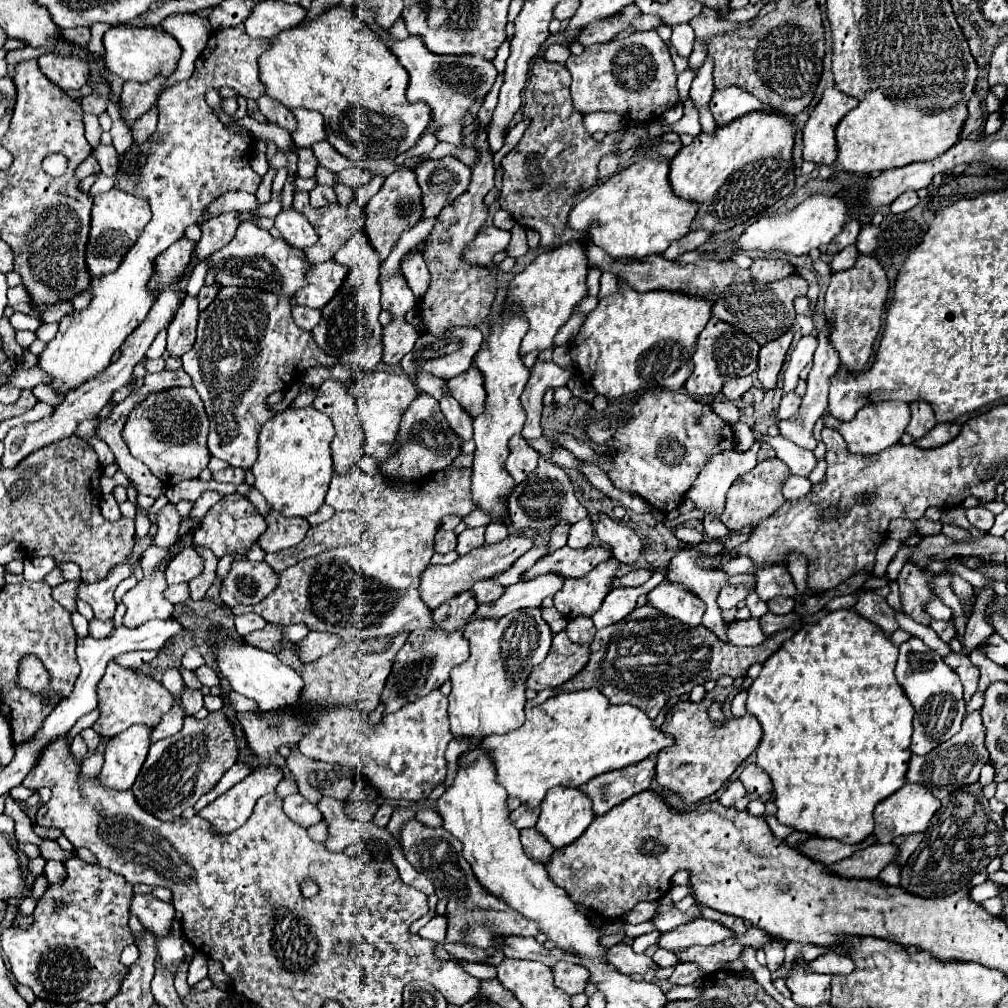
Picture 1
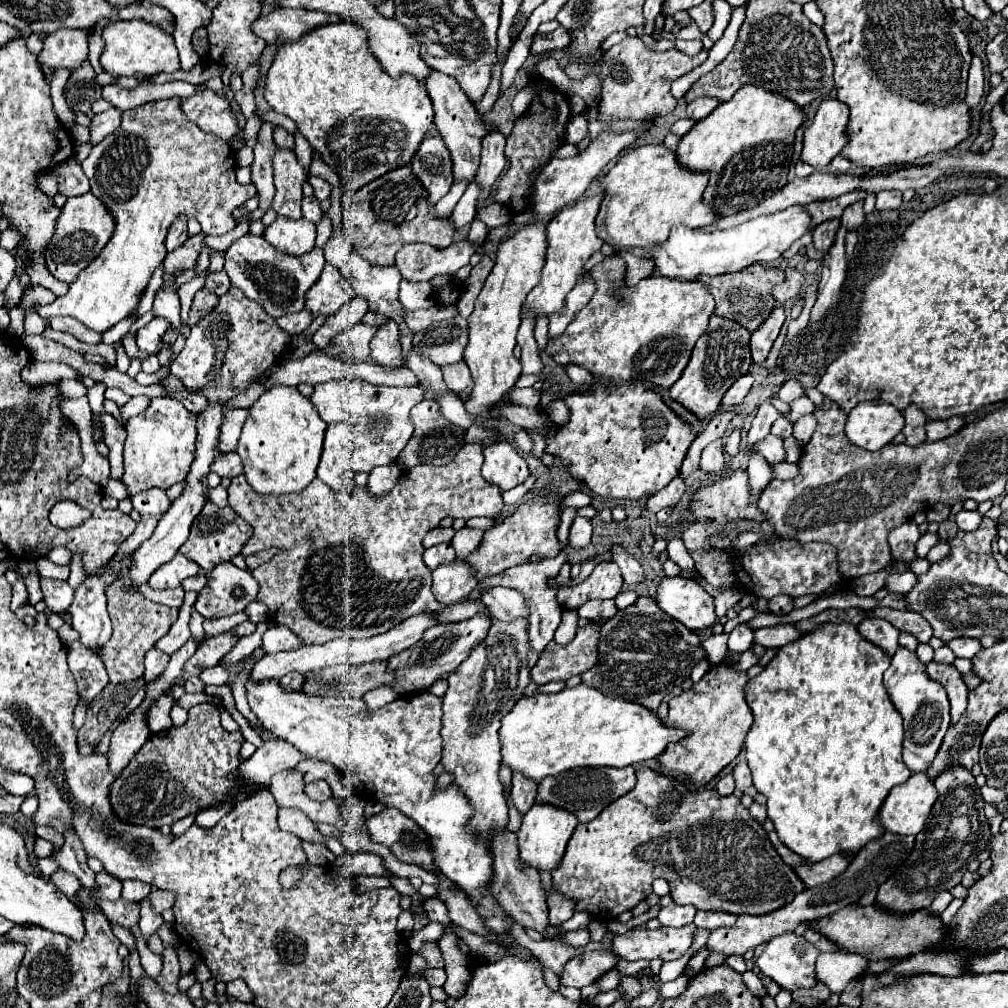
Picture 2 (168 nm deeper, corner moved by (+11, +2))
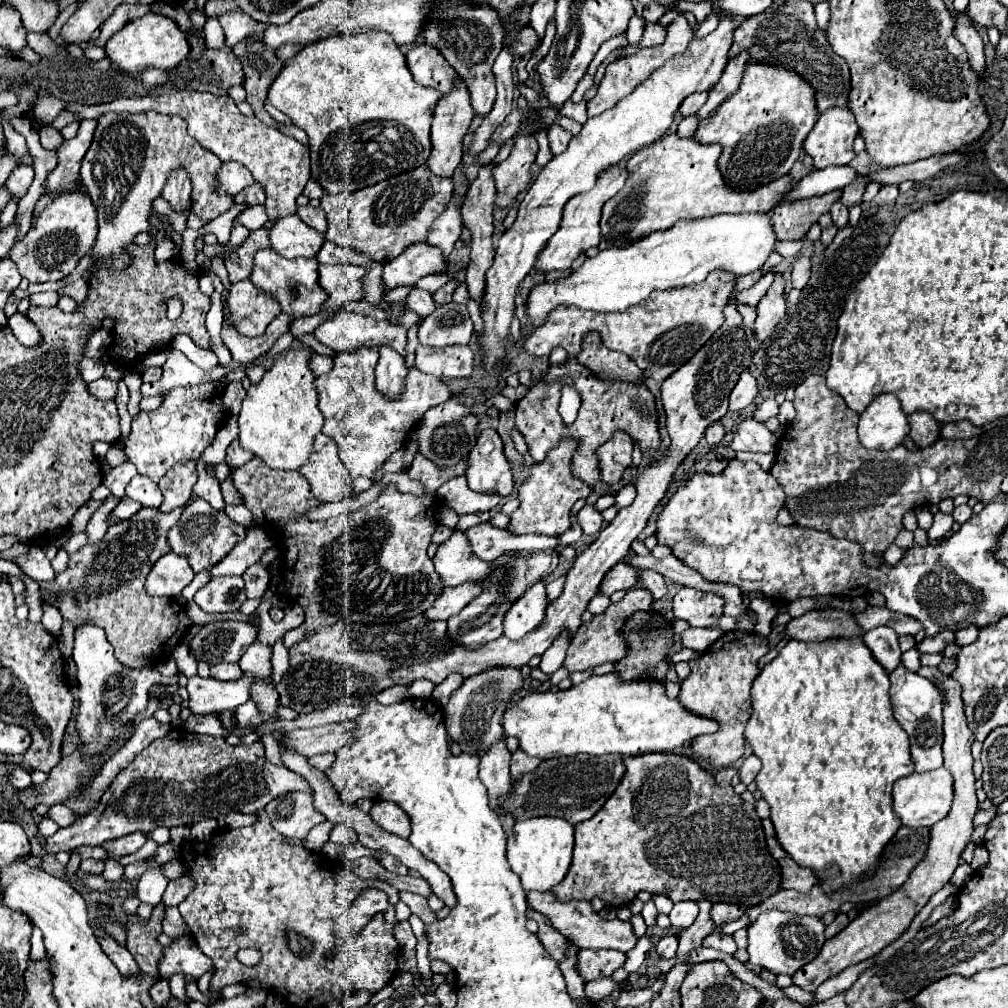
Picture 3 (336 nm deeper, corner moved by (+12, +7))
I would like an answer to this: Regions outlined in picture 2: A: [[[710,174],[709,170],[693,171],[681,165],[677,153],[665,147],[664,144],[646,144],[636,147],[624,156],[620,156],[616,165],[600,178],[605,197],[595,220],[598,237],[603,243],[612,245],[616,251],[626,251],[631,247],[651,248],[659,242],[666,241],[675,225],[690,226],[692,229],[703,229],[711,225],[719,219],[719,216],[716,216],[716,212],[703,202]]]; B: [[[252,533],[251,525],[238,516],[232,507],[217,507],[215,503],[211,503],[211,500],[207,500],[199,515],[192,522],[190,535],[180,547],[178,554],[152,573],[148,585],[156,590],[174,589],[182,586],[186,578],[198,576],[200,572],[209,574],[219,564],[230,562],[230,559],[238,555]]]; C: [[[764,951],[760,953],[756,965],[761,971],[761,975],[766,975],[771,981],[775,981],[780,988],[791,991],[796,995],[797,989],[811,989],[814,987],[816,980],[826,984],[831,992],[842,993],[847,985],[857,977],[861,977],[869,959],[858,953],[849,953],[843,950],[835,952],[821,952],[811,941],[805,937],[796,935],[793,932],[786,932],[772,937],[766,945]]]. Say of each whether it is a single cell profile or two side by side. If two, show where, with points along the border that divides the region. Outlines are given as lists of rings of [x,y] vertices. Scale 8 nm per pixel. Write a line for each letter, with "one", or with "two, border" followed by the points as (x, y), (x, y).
A: one
B: two, border (179, 552), (196, 563), (201, 571)
C: two, border (821, 952), (817, 956), (814, 965), (817, 979)

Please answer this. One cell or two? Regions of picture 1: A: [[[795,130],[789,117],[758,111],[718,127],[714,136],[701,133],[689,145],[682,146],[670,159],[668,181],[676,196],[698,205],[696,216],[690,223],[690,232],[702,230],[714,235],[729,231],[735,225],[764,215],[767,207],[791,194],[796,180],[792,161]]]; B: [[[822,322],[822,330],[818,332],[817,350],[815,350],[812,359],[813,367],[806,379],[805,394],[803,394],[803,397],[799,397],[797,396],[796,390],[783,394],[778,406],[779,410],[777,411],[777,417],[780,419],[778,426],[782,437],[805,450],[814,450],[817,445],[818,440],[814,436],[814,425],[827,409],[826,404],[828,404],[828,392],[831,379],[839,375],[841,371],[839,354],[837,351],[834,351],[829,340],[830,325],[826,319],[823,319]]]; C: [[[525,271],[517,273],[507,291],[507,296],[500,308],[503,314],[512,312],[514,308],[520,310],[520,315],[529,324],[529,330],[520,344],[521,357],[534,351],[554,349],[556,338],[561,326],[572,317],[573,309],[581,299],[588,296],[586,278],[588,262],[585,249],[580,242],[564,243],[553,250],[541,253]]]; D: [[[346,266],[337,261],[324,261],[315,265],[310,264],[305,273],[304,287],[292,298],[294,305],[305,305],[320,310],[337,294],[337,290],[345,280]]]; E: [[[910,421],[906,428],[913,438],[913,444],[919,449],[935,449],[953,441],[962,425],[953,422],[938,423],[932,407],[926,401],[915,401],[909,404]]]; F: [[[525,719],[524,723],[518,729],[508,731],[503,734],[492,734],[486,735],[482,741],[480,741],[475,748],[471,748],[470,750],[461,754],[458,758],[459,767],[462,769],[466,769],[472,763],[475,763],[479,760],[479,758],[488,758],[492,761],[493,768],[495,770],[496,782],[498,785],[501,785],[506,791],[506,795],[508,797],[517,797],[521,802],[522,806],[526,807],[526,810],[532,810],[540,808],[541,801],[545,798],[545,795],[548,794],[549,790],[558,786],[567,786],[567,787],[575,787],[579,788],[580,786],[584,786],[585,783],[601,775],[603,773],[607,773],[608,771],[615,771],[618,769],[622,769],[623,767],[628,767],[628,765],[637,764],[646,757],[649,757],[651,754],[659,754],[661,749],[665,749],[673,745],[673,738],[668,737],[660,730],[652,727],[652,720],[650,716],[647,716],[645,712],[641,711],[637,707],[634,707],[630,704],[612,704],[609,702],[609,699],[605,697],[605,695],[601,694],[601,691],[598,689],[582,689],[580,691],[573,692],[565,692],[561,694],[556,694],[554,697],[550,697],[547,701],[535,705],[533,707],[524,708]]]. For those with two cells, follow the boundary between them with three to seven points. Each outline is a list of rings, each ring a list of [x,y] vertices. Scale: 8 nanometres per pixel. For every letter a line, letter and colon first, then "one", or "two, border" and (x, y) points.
A: one
B: two, border (800, 397), (796, 413), (792, 417), (780, 420)
C: one
D: one
E: two, border (938, 423), (923, 436), (914, 440)
F: one

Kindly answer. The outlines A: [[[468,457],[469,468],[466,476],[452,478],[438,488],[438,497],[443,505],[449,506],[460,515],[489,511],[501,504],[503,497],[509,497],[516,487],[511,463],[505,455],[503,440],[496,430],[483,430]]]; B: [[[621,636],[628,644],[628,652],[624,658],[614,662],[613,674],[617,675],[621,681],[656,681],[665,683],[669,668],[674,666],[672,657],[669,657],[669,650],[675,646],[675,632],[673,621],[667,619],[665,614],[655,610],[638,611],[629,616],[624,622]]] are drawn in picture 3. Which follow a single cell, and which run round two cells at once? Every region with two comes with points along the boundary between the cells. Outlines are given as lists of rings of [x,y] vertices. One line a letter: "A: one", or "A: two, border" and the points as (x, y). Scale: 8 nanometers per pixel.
A: two, border (466, 476), (467, 484), (475, 491), (497, 492), (502, 497)
B: one

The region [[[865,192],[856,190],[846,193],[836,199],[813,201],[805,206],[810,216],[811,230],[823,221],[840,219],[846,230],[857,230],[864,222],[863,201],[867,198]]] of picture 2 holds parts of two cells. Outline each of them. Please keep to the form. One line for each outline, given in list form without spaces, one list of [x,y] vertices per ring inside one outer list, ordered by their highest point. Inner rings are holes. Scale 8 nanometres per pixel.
[[[856,190],[854,192],[846,193],[836,199],[813,201],[805,206],[808,216],[810,216],[811,230],[823,221],[832,219],[841,219],[844,209],[852,205],[855,201],[864,201],[867,198],[865,192]]]
[[[855,201],[844,209],[840,222],[846,230],[857,230],[864,222],[863,201]]]

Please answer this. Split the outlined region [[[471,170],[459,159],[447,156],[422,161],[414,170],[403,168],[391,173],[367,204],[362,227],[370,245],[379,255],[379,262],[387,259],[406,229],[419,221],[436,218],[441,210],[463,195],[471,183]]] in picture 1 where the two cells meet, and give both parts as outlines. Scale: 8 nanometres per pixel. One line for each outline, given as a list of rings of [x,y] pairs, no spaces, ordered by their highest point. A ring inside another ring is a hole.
[[[452,156],[427,159],[414,169],[422,193],[422,220],[436,218],[441,210],[467,191],[471,170]]]
[[[399,169],[391,173],[369,201],[366,207],[363,231],[369,238],[369,243],[379,255],[379,262],[385,261],[395,243],[406,229],[422,221],[422,193],[416,181],[414,170]]]

